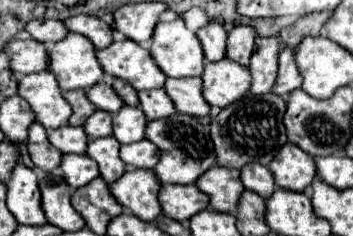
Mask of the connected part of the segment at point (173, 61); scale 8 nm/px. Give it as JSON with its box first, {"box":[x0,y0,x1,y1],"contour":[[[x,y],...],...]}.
{"box":[150,18,204,78],"contour":[[[182,18],[168,24],[156,24],[150,54],[156,66],[170,78],[200,76],[204,70],[204,54],[198,38],[190,32]]]}

